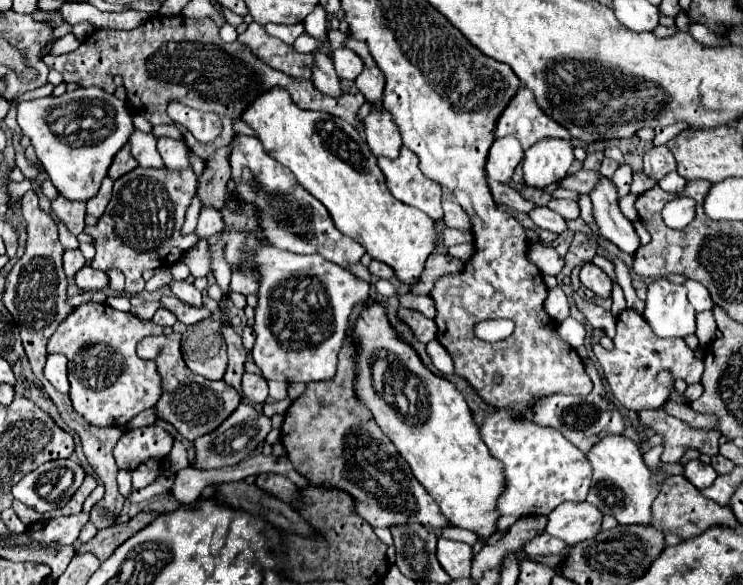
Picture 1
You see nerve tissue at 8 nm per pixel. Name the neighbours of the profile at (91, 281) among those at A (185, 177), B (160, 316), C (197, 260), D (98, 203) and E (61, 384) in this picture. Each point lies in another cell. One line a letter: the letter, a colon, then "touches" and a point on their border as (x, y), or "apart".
A: touches (98, 269)
B: apart
C: apart
D: apart
E: apart

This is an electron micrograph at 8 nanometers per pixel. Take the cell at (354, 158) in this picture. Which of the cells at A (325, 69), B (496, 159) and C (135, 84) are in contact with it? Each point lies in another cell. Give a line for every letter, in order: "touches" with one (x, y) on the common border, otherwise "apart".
A: apart
B: apart
C: touches (300, 107)

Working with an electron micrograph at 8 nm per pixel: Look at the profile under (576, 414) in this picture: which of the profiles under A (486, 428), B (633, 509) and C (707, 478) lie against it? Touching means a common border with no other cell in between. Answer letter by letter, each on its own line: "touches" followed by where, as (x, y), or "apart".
A: touches (558, 431)
B: touches (601, 437)
C: apart

